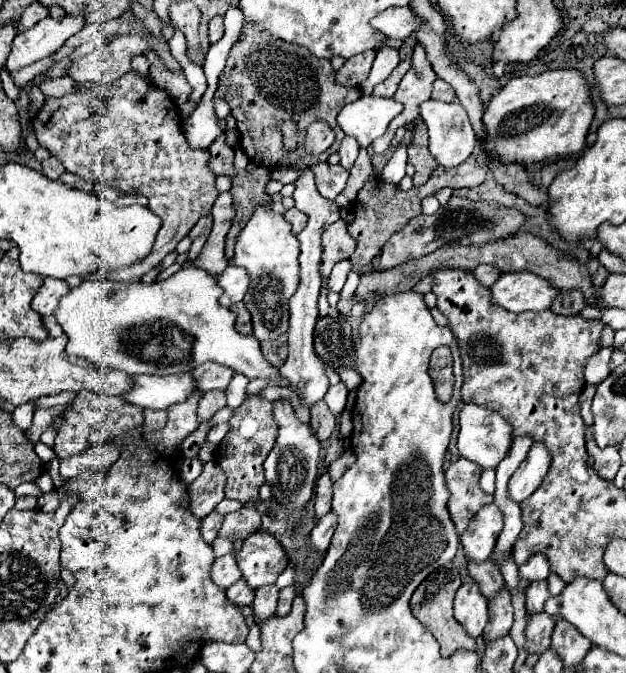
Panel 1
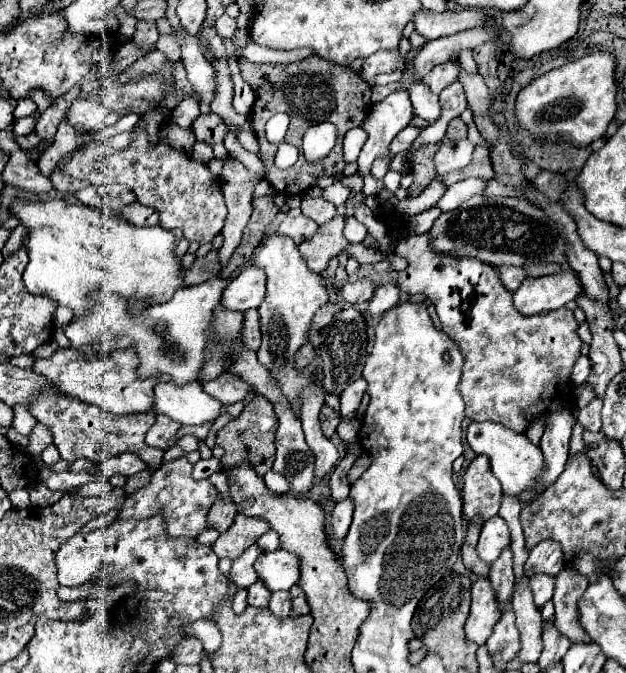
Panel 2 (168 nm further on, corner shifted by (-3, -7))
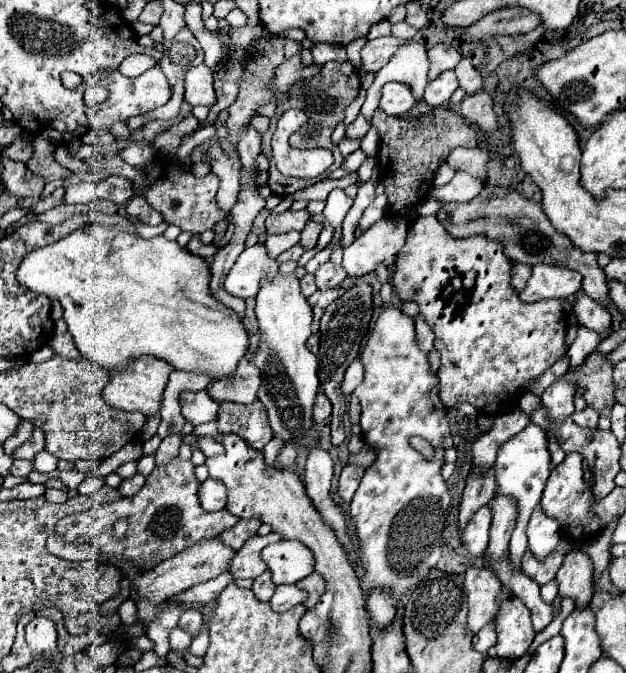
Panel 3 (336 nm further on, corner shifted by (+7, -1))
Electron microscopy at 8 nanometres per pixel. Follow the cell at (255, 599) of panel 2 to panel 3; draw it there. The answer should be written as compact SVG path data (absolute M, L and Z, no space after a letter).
M268 570L266 572L262 572L258 578L254 578L254 584L252 584L252 592L254 592L254 596L258 598L258 600L264 600L264 602L268 602L270 600L270 594L274 592L274 582L272 582L272 578L270 578L270 574L268 574Z

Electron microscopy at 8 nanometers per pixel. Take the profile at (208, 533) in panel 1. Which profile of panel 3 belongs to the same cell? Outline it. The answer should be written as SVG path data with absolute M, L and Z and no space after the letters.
M208 478L206 482L202 482L202 486L198 490L198 498L206 512L216 512L226 506L226 490L214 478Z

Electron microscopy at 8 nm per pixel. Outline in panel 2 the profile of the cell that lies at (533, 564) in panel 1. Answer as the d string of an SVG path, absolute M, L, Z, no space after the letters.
M542 540L542 544L536 544L530 550L524 574L532 576L542 572L548 576L556 576L562 568L564 568L564 552L560 544L554 544L554 540Z

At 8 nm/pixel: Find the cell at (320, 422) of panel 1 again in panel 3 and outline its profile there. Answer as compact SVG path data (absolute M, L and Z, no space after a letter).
M318 392L318 394L316 394L316 402L314 402L314 422L320 424L320 422L328 420L328 418L330 418L330 412L332 412L330 402L324 398L322 392Z

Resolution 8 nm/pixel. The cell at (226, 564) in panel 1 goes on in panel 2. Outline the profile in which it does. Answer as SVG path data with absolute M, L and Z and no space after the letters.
M252 544L240 558L234 560L230 574L232 574L232 582L238 588L248 588L258 580L258 574L254 572L254 560L260 554L262 554L262 550L258 548L258 544Z

